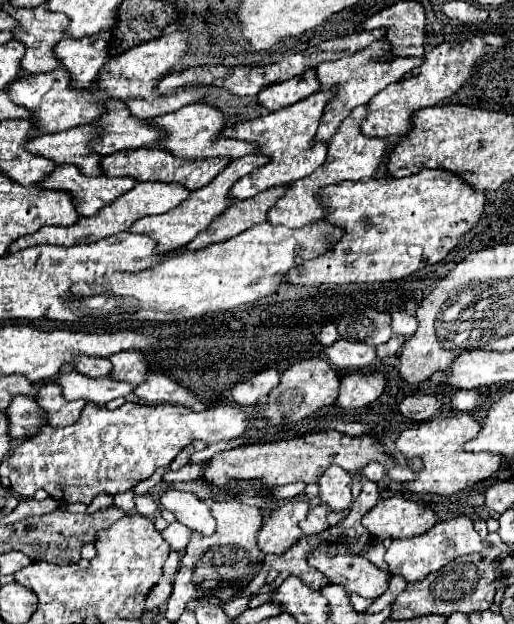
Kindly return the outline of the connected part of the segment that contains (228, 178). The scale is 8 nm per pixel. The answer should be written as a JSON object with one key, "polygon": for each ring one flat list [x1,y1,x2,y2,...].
{"polygon":[[257,153,245,155,245,157,241,157,241,159,233,159,209,185,205,185,205,187,201,187,201,189,197,189,197,191,191,191,189,197,187,197,183,203,179,203,175,209,171,209,171,211,167,211,167,213,163,213,163,215,143,217,143,219,135,221,127,231,129,231,129,233,145,233,145,235,149,235,149,237,155,241,155,253,161,253,161,255,163,255,163,253,169,253,169,251,179,249,179,247,187,245,199,231,207,229,207,225,209,225,215,217,219,217,219,213,223,213,223,211,229,207,231,199,227,199,227,191,231,189,231,185,233,185,237,179,249,175,253,169,257,169,257,167,263,165,263,163,267,163,267,157,257,155]]}

